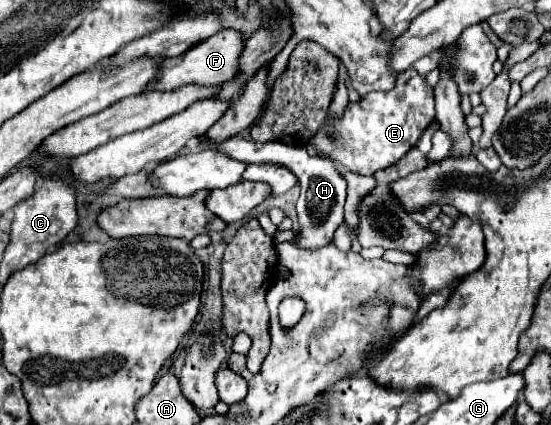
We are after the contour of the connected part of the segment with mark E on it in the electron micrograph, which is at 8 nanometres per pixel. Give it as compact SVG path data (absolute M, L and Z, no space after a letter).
M415 68L401 72L395 80L395 88L387 92L369 92L361 102L349 104L345 116L337 122L325 120L319 132L309 140L333 160L345 164L351 172L371 176L373 172L393 166L403 154L417 146L423 130L435 118L433 88L417 74Z

